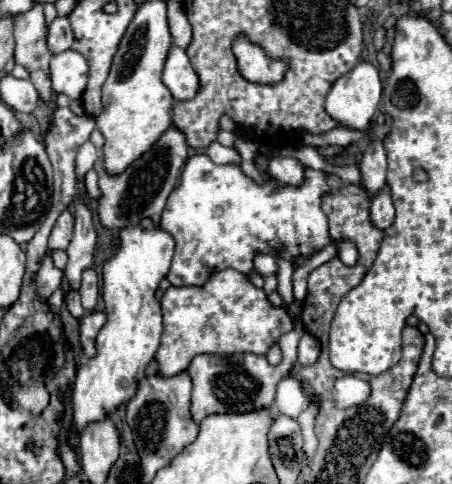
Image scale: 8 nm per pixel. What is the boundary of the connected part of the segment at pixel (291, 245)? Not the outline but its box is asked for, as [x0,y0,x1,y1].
[160,154,330,286]

